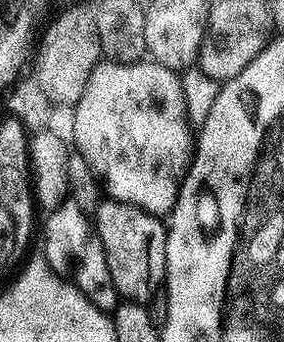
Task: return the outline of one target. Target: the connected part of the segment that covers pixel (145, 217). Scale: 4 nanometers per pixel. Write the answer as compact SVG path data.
M116 198L100 201L93 218L101 231L109 276L113 276L120 299L147 304L167 277L167 226L164 219L146 214L133 204L118 202Z

